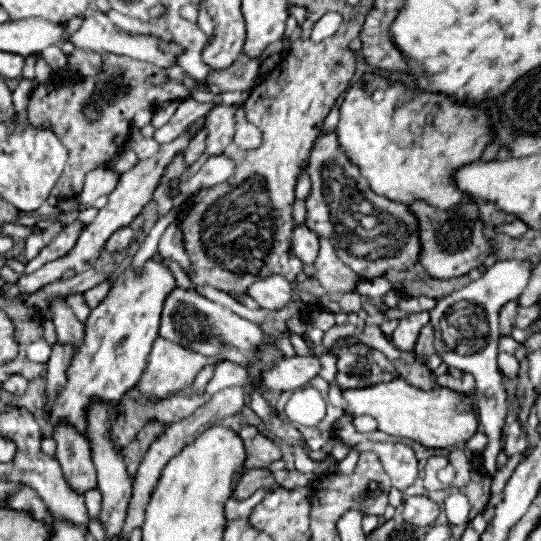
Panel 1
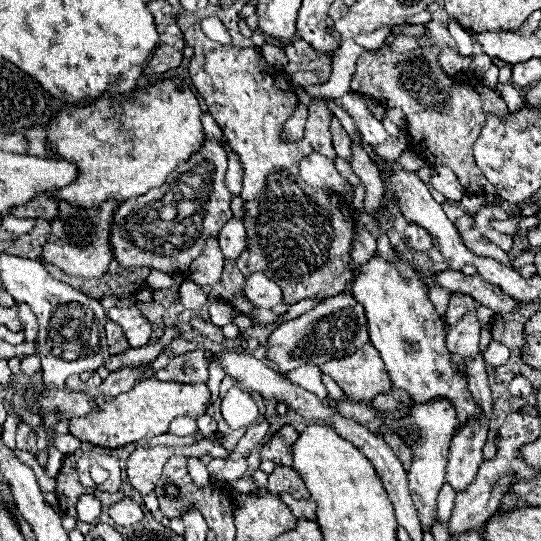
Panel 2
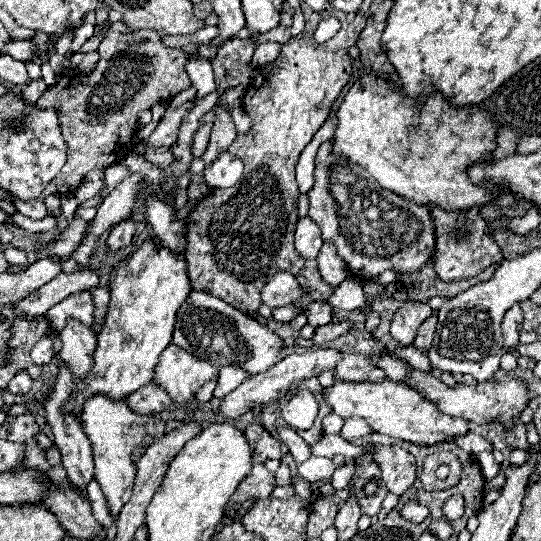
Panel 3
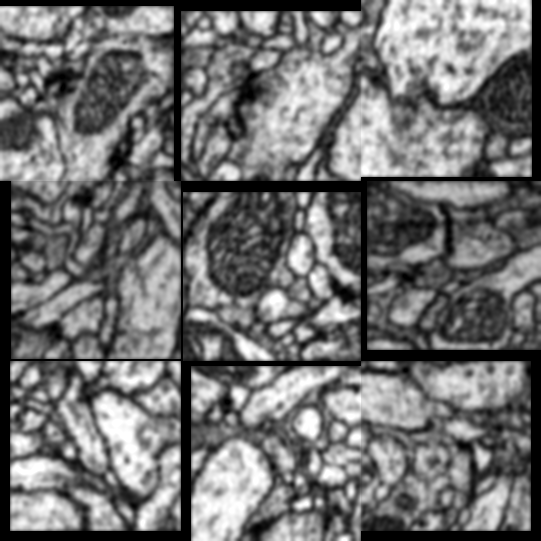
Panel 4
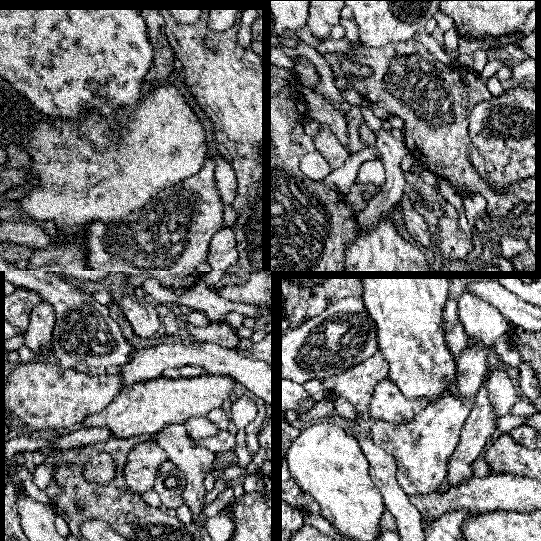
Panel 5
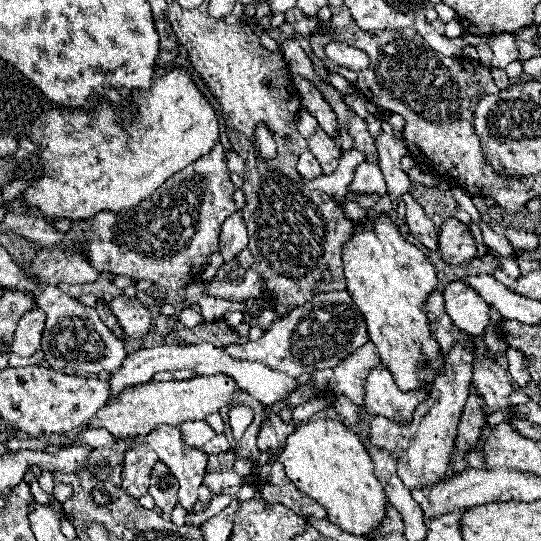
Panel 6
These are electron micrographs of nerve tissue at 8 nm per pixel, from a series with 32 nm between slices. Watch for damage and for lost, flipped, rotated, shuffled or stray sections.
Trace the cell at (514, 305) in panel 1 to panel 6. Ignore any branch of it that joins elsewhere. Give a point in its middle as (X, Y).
(30, 326)

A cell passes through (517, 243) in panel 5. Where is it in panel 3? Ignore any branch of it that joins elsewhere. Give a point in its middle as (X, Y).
(17, 257)

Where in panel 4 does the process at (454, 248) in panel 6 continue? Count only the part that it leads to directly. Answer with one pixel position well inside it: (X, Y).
(88, 248)

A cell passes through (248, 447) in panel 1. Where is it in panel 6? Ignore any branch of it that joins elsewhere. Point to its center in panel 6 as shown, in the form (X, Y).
(271, 437)

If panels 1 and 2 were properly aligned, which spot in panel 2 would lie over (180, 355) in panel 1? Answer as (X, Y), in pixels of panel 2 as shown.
(349, 362)

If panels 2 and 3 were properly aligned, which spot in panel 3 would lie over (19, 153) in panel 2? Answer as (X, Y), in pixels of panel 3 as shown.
(521, 153)

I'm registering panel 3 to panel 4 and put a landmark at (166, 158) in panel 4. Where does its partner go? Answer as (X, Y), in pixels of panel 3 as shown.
(175, 156)

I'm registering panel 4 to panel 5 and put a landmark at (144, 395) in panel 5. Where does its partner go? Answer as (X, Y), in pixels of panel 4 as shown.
(388, 386)

